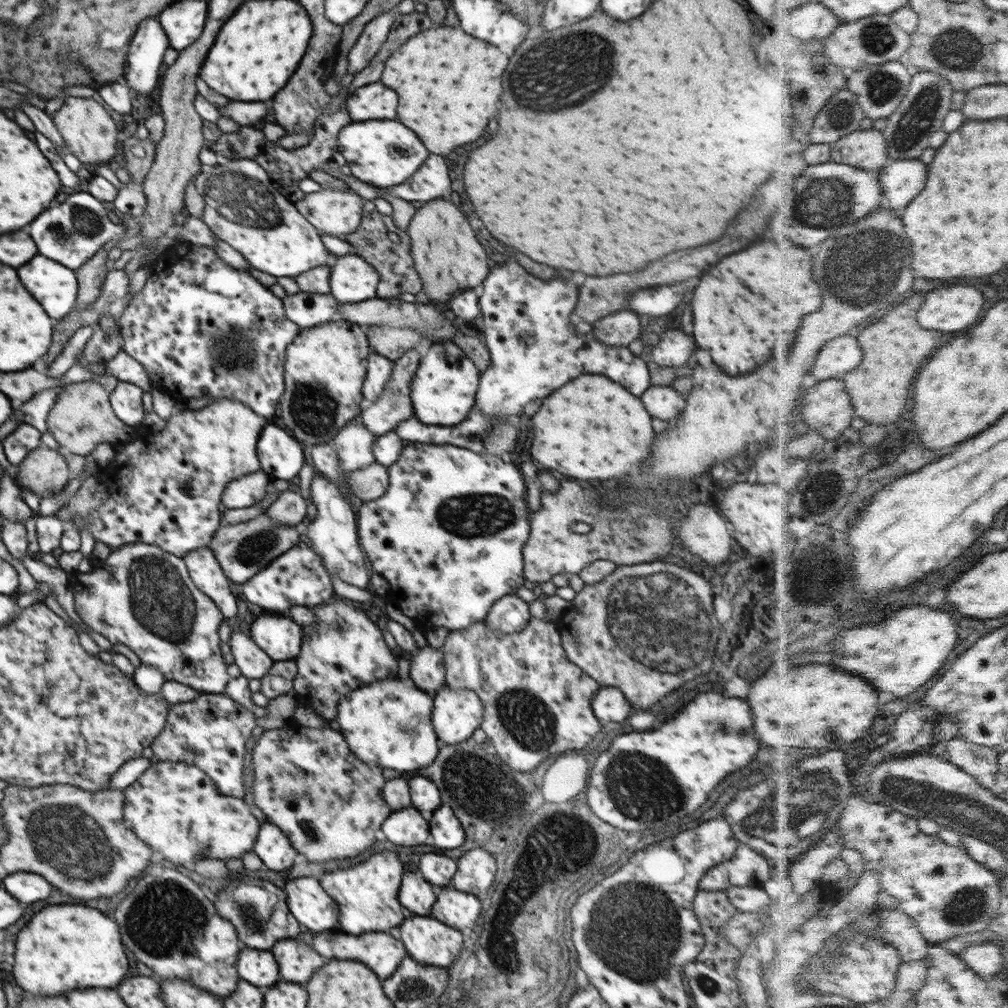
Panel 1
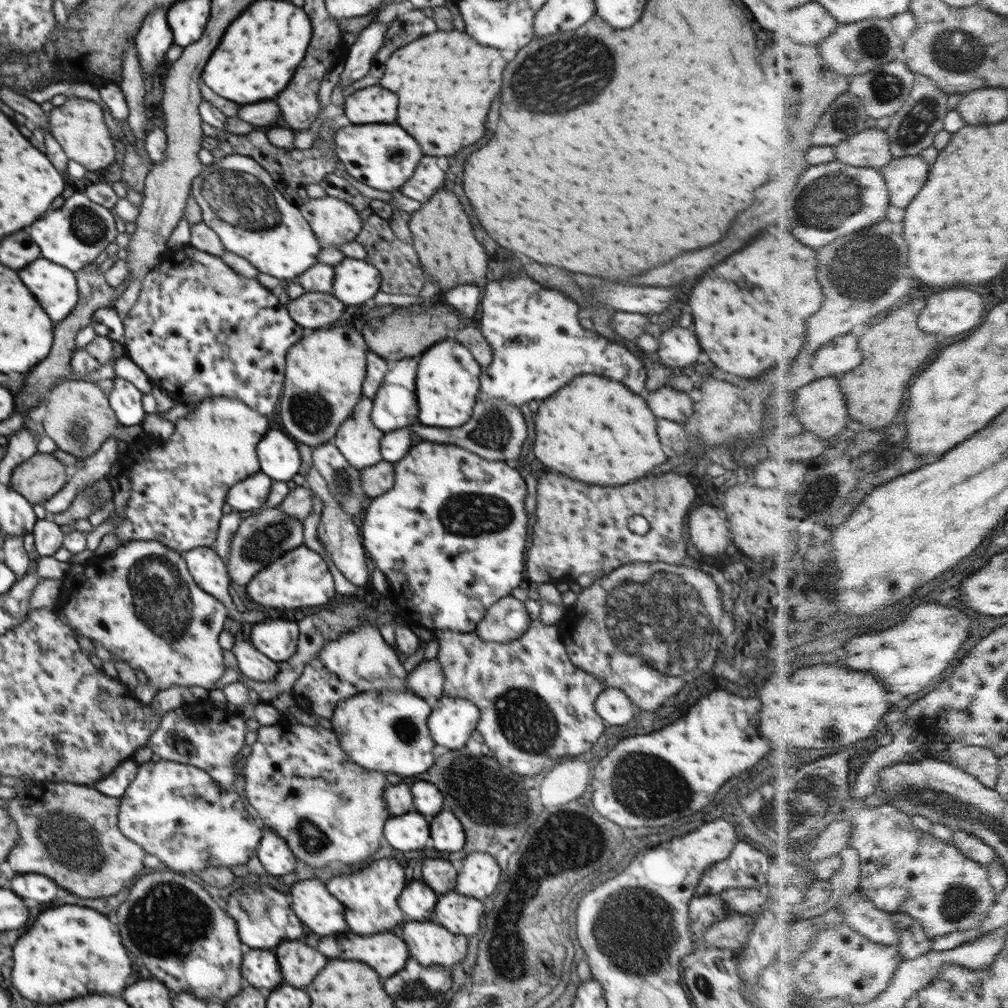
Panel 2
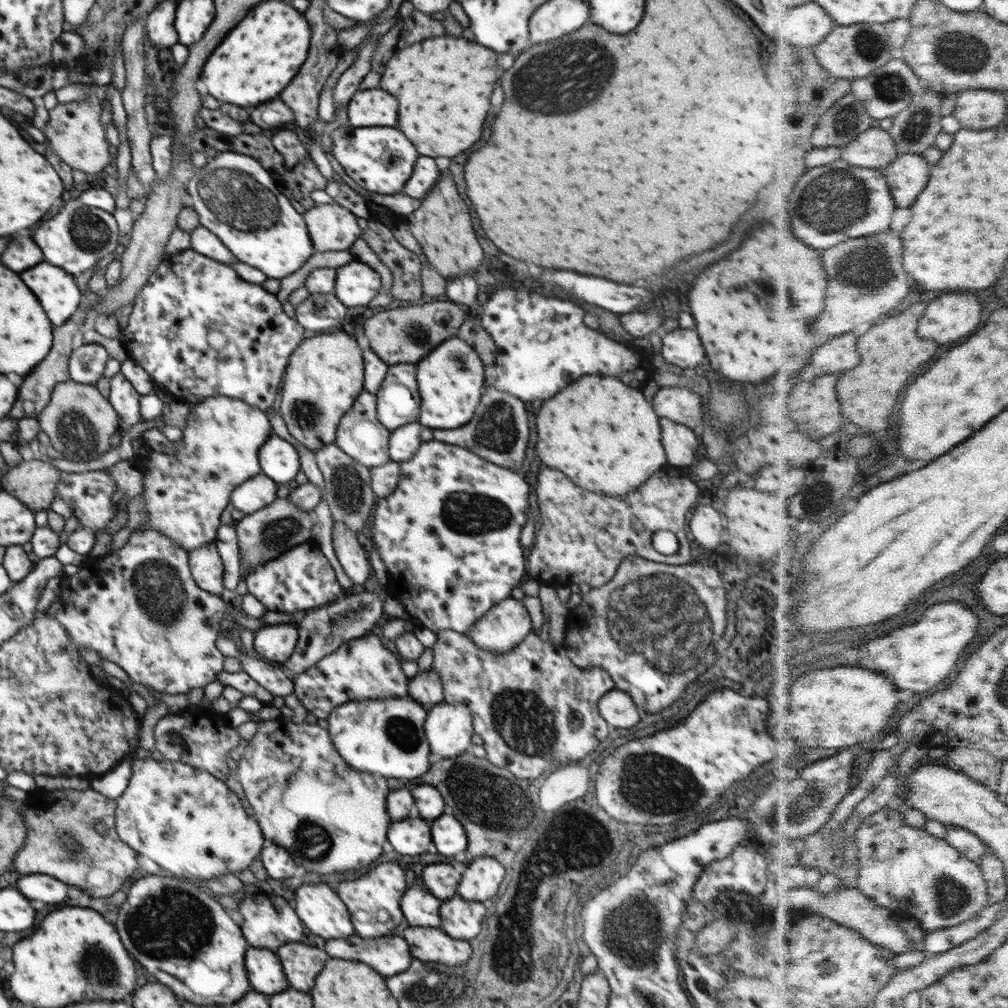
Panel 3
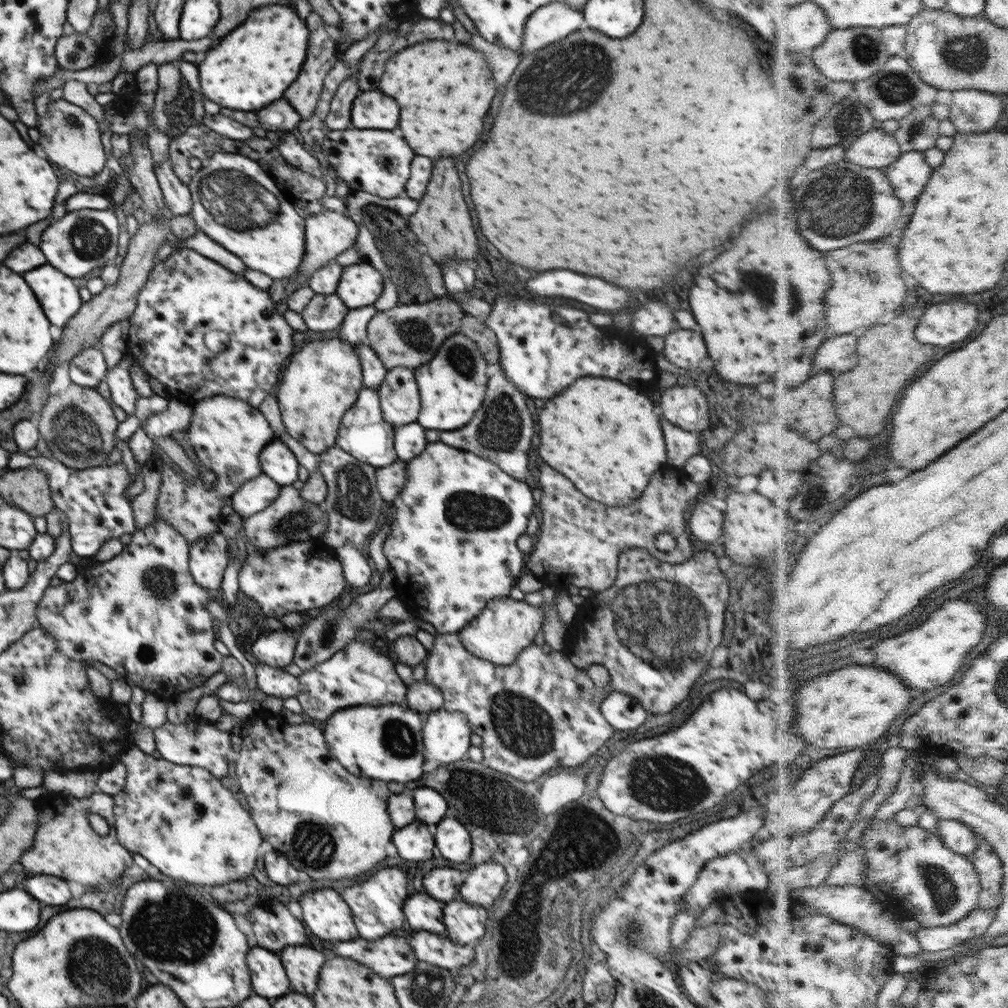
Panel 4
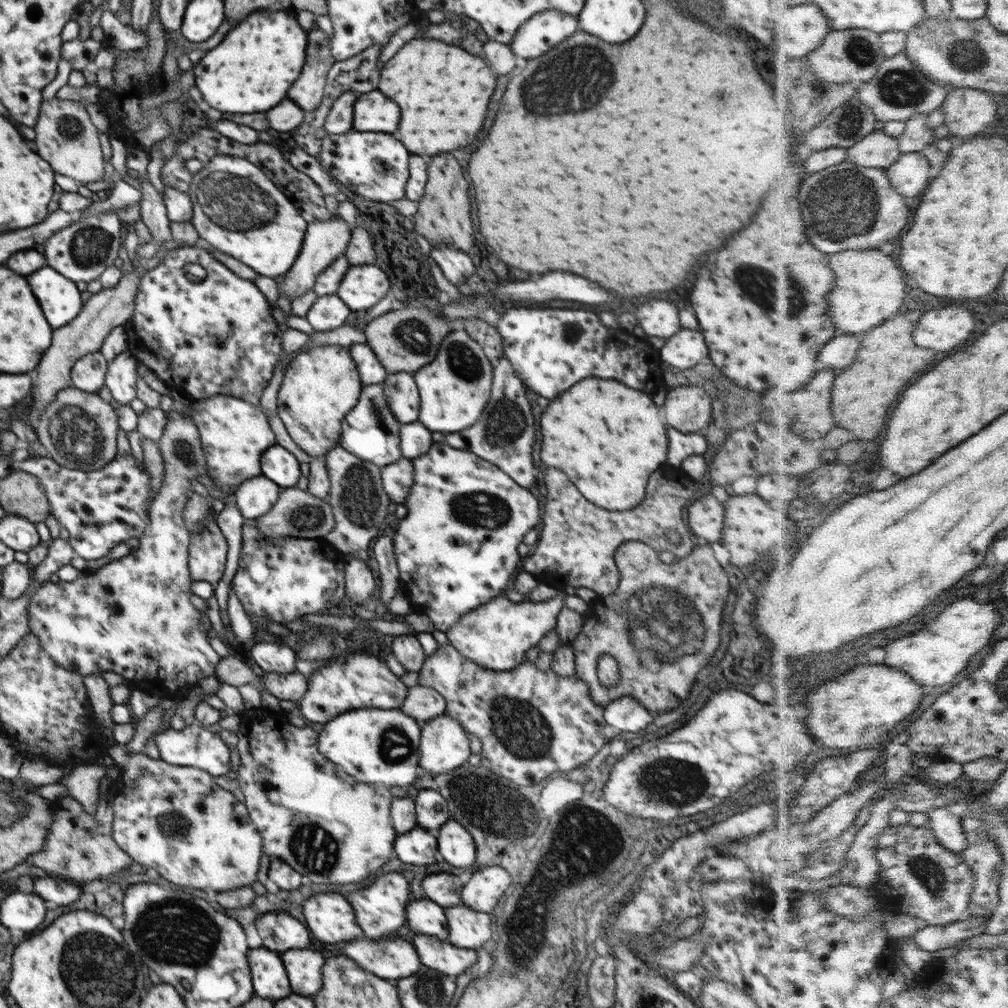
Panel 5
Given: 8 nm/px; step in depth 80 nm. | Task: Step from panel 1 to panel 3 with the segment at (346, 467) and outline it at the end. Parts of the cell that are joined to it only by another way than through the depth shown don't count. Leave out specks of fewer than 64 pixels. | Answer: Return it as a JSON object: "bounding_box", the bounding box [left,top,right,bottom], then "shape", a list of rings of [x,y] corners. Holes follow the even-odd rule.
{"bounding_box":[334,390,391,468],"shape":[[[364,390],[356,397],[350,410],[347,410],[340,419],[334,443],[356,462],[368,468],[382,466],[391,461],[389,455],[390,433],[391,430],[378,420],[377,395]]]}

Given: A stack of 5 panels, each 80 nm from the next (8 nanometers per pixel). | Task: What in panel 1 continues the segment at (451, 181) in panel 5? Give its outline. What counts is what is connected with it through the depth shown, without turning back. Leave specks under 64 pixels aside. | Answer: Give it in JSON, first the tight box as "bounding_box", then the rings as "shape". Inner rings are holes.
{"bounding_box":[408,198,488,303],"shape":[[[446,198],[431,200],[416,210],[408,232],[415,269],[430,302],[448,303],[452,295],[480,286],[488,276],[488,256],[476,240],[466,216]]]}

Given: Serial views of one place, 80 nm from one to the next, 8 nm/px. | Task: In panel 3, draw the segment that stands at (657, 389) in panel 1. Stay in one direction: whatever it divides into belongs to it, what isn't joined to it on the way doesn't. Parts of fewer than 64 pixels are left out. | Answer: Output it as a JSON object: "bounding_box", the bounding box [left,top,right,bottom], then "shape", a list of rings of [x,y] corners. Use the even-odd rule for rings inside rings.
{"bounding_box":[654,387,703,429],"shape":[[[662,387],[654,398],[654,410],[658,416],[692,429],[696,424],[703,424],[702,403],[700,395],[692,389]]]}

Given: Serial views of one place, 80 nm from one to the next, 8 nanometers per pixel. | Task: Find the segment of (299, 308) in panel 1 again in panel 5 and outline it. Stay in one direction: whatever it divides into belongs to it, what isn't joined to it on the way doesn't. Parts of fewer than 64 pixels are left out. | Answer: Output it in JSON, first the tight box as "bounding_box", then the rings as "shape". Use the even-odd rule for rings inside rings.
{"bounding_box":[305,295,351,331],"shape":[[[319,295],[305,314],[315,331],[331,331],[348,320],[351,310],[336,295]]]}

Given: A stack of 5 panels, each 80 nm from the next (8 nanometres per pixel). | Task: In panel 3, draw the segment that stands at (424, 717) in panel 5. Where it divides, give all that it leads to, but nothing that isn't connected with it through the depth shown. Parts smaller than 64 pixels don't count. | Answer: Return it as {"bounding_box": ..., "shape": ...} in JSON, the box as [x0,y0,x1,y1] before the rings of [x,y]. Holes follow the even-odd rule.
{"bounding_box":[409,669,443,709],"shape":[[[430,669],[409,679],[409,694],[418,704],[430,709],[443,702],[443,686],[438,673]]]}

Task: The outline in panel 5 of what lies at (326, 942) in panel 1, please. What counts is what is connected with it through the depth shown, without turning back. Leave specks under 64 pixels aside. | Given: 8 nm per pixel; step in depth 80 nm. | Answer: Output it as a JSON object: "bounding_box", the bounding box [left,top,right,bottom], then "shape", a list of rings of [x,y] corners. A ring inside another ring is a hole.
{"bounding_box":[344,938,421,980],"shape":[[[402,938],[386,942],[354,940],[346,944],[344,954],[384,980],[412,976],[421,964],[414,946]]]}

